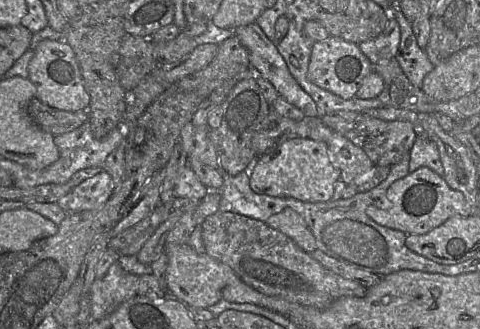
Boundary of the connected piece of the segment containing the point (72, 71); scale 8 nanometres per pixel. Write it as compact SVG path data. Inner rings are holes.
M45 39L42 40L33 51L34 56L31 59L28 67L28 78L32 81L37 89L36 97L44 104L59 110L88 110L89 116L90 96L84 87L84 81L80 72L79 64L71 46L65 41Z

